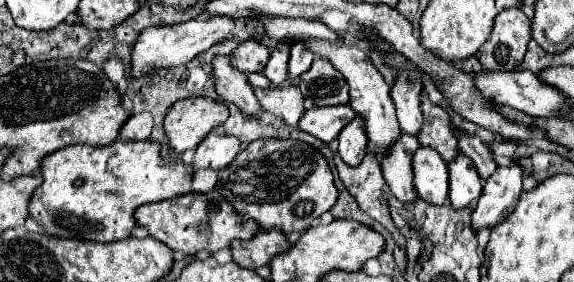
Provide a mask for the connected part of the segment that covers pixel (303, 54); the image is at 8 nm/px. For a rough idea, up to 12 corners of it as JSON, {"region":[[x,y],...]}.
{"region":[[305,42],[291,48],[289,74],[301,76],[309,70],[315,54]]}

